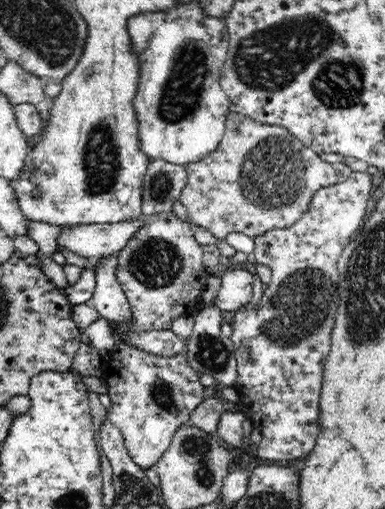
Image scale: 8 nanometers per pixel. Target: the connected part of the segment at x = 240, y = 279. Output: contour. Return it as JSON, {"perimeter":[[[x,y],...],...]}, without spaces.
{"perimeter":[[[242,265],[225,269],[218,277],[222,287],[215,306],[219,306],[223,311],[235,312],[250,305],[255,296],[256,276],[249,274]]]}

